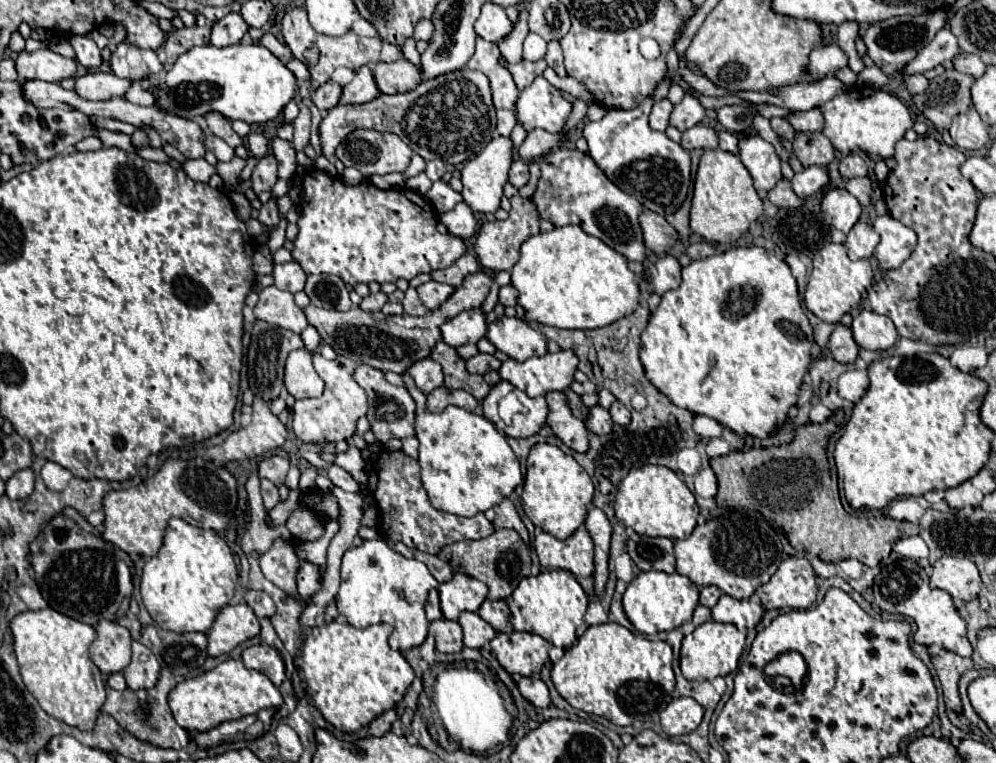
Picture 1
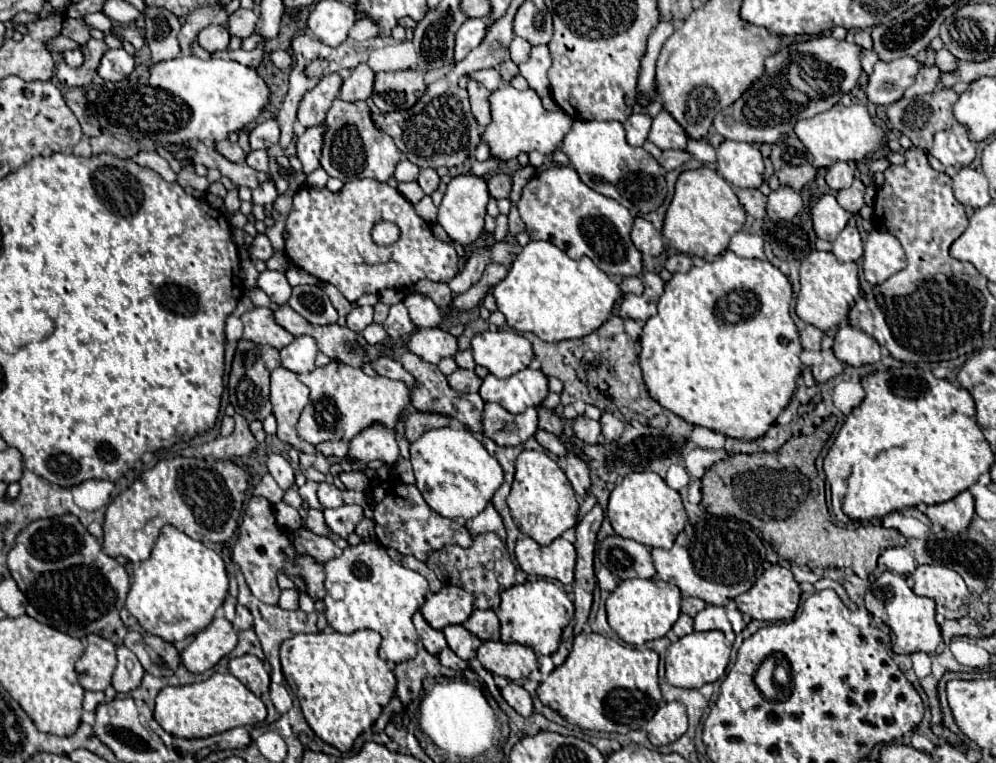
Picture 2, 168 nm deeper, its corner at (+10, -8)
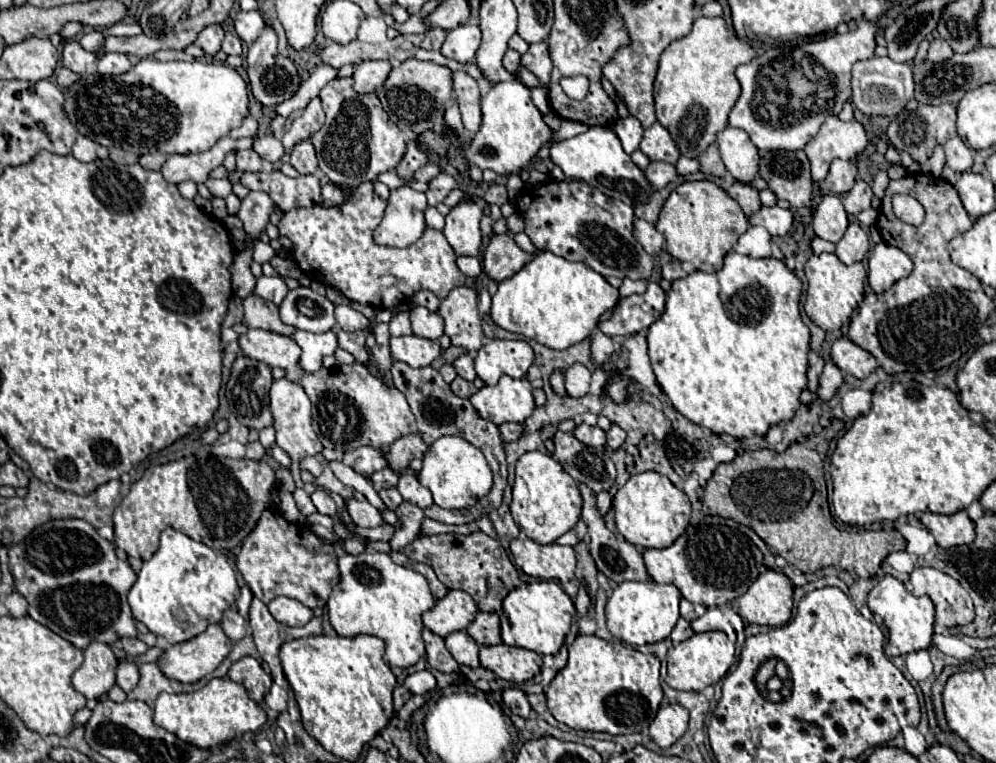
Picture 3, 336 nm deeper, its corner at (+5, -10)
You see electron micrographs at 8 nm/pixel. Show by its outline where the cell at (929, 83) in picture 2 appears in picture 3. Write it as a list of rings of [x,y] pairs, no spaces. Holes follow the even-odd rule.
[[[935,39],[929,47],[929,53],[927,53],[927,61],[929,63],[939,63],[939,61],[945,61],[953,55],[951,47],[943,41],[943,39]]]

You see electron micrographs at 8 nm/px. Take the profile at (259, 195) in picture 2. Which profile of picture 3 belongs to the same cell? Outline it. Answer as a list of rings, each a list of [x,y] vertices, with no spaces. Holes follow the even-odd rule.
[[[253,191],[253,197],[241,201],[241,209],[237,217],[243,221],[245,233],[249,237],[259,237],[259,233],[269,223],[269,215],[273,211],[273,199],[265,191]]]

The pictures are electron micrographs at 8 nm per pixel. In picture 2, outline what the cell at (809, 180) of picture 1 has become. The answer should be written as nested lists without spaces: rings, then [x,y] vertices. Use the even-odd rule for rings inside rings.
[[[780,187],[768,195],[766,217],[772,221],[790,221],[802,209],[800,193],[792,191],[790,187]]]

